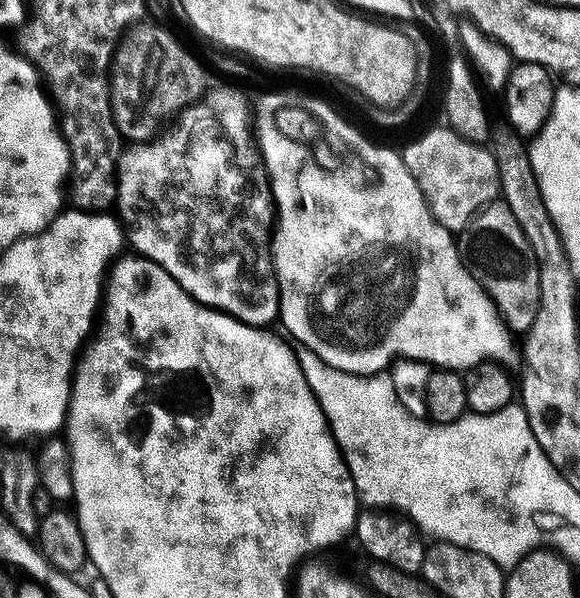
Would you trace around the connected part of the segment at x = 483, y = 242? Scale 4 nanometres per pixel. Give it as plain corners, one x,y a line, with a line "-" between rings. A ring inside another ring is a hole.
496,201
481,208
458,232
457,246
472,277
495,302
508,331
526,333
533,325
533,317
537,317
539,308
539,270
533,249
529,249
529,241
525,241
525,233
521,233
521,225
517,225
517,217
513,217
509,205

